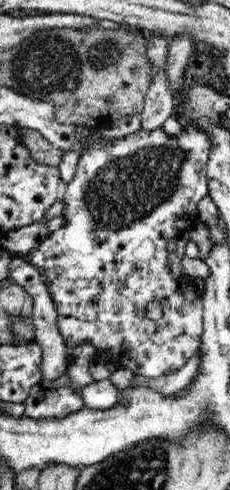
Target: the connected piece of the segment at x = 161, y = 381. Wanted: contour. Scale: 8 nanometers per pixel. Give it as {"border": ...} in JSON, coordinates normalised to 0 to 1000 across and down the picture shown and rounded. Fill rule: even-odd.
{"border":[[[857,716],[839,731],[822,733],[796,751],[735,767],[691,767],[683,771],[643,771],[639,767],[587,765],[578,790],[639,790],[691,804],[743,806],[787,798],[852,767],[870,751],[870,733],[878,722]]]}

